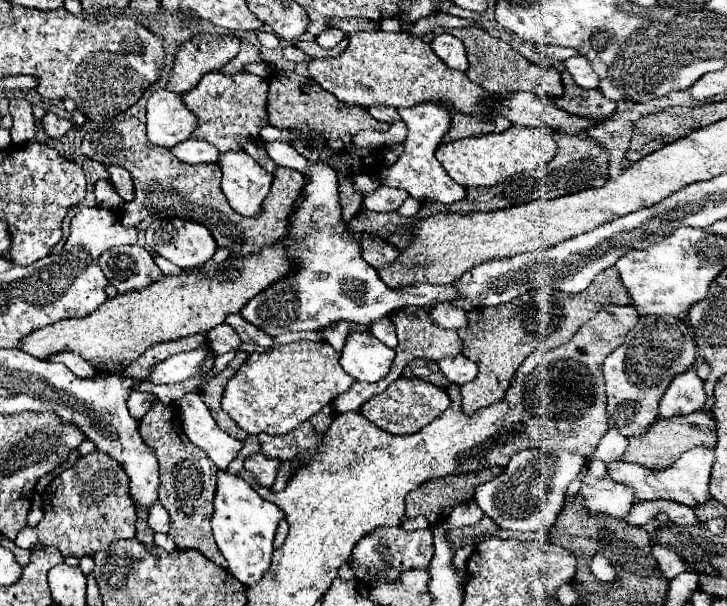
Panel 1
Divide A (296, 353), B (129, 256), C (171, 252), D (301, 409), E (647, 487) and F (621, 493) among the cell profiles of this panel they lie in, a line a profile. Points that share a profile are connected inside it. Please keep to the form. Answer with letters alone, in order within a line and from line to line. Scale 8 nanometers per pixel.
A D
B
C
E
F

